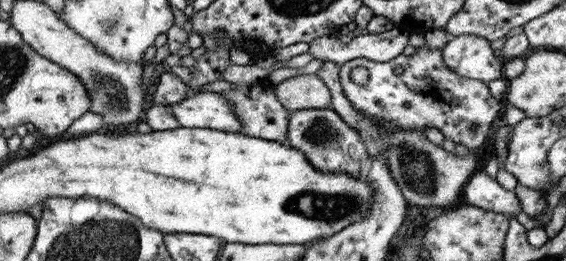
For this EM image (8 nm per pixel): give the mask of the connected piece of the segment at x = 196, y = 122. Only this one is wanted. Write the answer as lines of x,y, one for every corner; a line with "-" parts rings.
206,91
188,96
175,104
168,104
181,127
222,130
239,133
240,120
232,112
221,92

